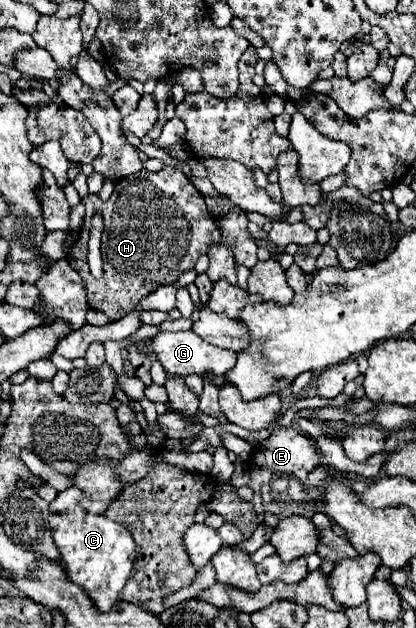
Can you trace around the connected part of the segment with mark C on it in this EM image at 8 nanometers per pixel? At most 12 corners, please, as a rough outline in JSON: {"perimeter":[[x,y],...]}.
{"perimeter":[[73,486],[49,504],[67,580],[99,612],[119,600],[135,542],[87,514]]}

